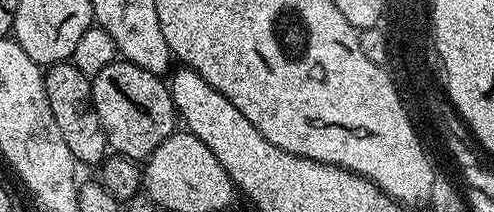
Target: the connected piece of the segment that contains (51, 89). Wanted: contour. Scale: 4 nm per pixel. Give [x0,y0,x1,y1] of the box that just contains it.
[43,61,109,165]

